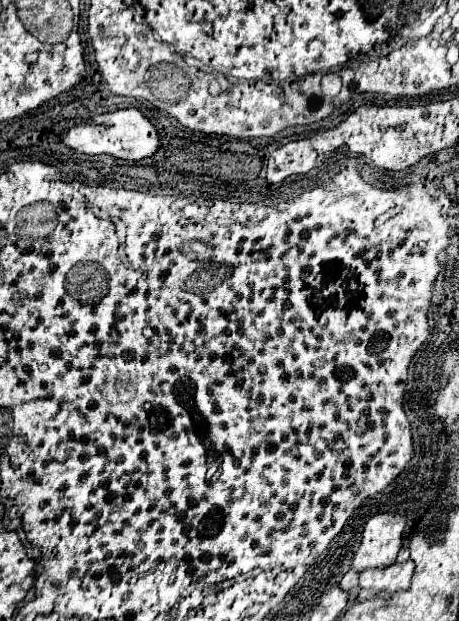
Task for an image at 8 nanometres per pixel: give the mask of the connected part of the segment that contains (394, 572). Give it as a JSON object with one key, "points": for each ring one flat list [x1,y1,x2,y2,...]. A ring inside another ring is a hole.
{"points":[[408,560,404,564,390,564,386,568,370,568,360,572,360,588,370,588,374,592,388,590,404,590,410,586,410,578,414,572,414,562]]}

